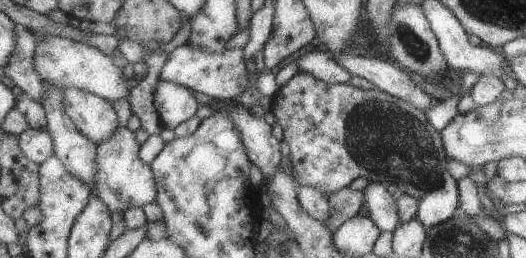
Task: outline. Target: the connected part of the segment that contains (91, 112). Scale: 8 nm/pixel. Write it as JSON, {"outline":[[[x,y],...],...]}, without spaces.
{"outline":[[[69,87],[65,92],[67,113],[91,141],[101,145],[121,129],[112,101],[76,87]]]}

